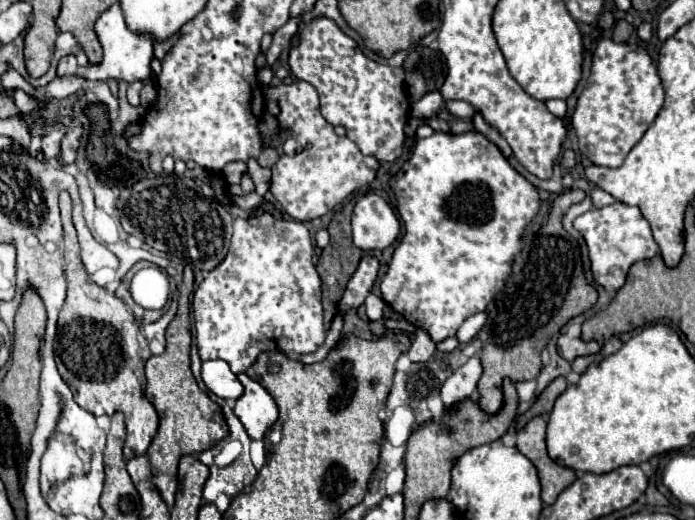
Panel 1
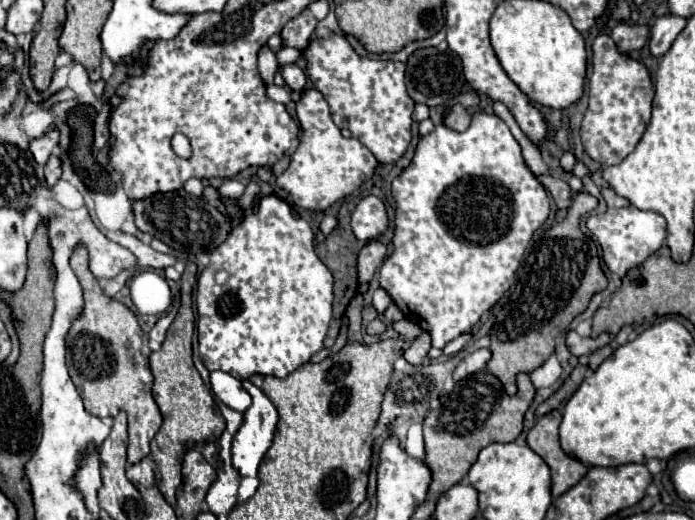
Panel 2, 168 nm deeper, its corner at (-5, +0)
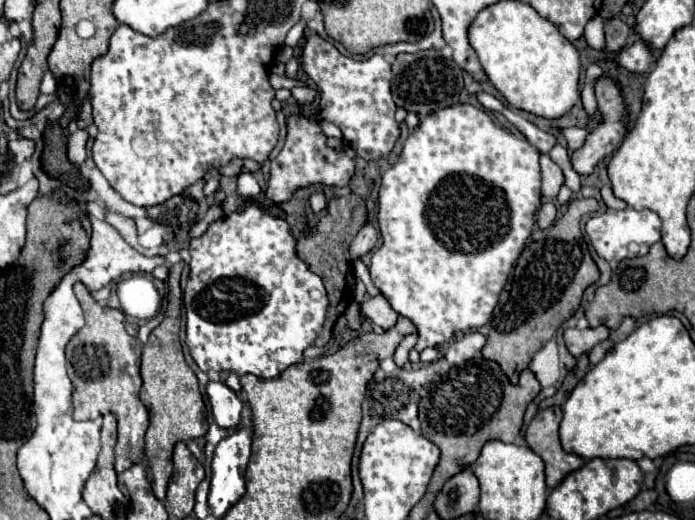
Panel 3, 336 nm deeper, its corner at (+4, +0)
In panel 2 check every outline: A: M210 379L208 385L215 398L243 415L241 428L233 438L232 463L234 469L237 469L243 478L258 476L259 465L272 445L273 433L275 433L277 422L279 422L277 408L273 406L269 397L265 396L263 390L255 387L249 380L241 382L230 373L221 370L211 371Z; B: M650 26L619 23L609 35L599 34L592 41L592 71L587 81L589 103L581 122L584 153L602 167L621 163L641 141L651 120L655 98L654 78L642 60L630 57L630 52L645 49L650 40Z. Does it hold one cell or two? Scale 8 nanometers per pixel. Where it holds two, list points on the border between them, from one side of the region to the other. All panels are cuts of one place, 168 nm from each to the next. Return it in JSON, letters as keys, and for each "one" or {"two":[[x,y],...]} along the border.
{"A":{"two":[[242,382],[242,387],[251,398],[249,406],[242,414]]},"B":{"two":[[610,36],[615,45],[628,54]]}}

